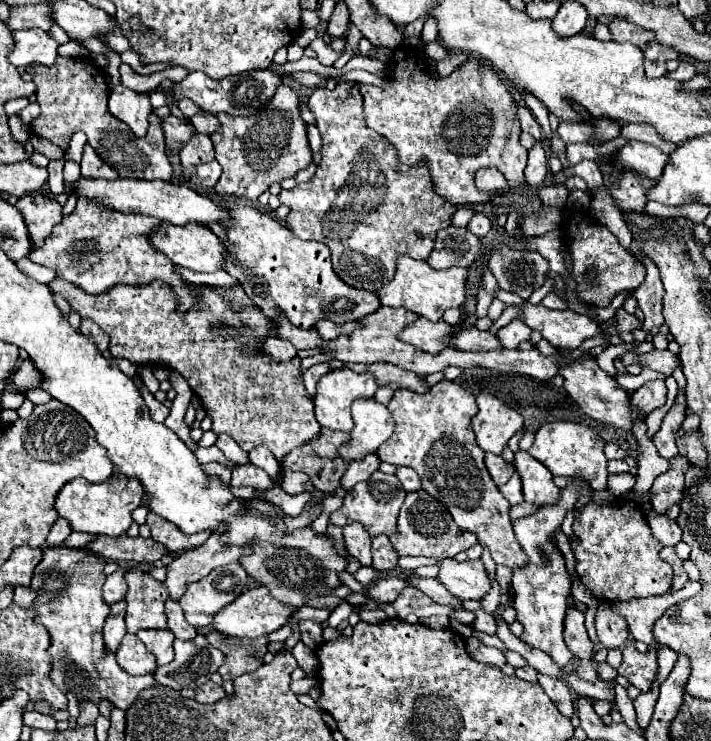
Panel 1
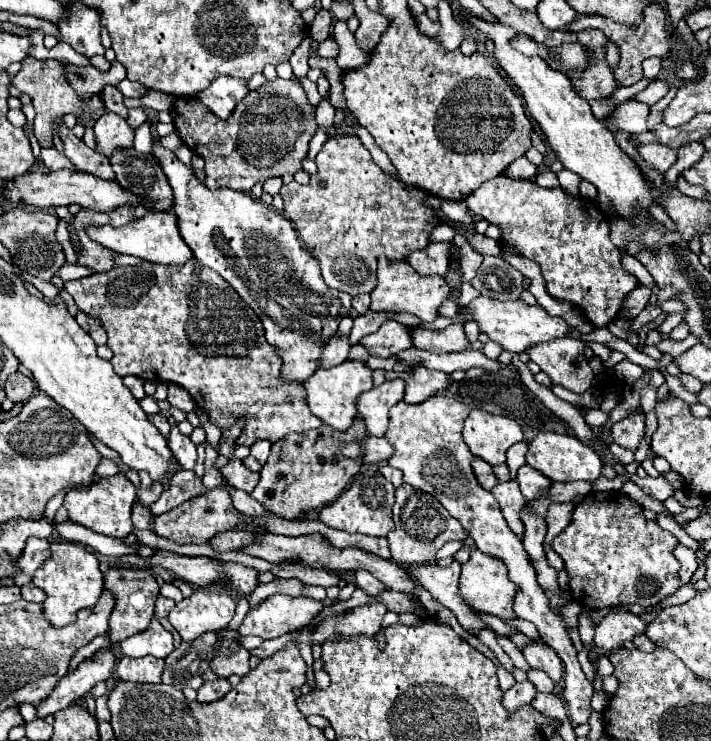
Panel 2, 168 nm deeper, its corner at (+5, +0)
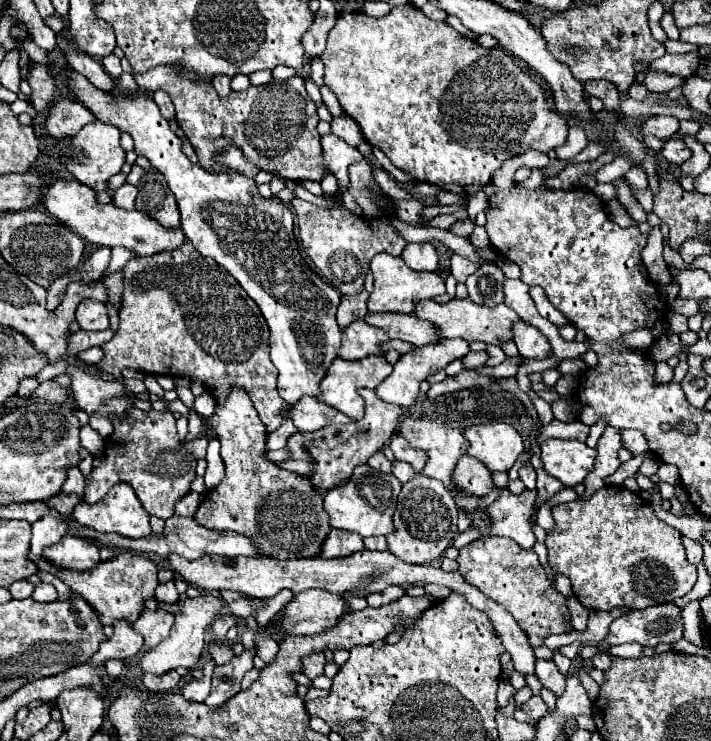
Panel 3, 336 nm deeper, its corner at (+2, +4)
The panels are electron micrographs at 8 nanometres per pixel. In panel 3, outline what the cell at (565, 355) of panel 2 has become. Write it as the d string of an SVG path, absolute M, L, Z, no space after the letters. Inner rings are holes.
M525 322L513 324L513 342L517 344L519 354L523 358L543 360L551 356L549 340L531 324L525 324Z

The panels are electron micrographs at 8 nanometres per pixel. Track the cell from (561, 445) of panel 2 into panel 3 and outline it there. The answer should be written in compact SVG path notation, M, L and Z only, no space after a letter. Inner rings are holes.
M547 438L541 444L541 460L545 470L563 486L577 486L593 470L597 450L579 440Z

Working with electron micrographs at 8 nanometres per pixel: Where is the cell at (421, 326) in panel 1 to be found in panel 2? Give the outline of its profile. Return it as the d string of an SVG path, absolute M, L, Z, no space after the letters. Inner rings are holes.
M386 320L378 328L378 332L364 336L360 344L364 344L370 354L380 358L388 358L392 354L398 354L400 350L414 346L410 340L410 326L400 324L396 320Z

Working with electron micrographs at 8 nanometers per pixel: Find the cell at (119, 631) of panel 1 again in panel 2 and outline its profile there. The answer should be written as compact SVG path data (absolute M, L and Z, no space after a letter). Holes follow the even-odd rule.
M114 644L100 648L92 654L92 658L86 658L84 662L78 664L78 668L72 674L66 674L54 688L52 696L36 704L38 718L44 718L46 714L56 714L58 710L70 706L76 698L84 696L96 682L108 680L116 664L114 656Z

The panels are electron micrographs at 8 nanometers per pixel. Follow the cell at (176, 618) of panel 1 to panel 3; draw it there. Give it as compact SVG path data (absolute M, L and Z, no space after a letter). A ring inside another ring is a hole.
M175 580L159 584L157 590L155 590L155 598L163 600L163 602L177 602L179 600L179 592L175 588Z

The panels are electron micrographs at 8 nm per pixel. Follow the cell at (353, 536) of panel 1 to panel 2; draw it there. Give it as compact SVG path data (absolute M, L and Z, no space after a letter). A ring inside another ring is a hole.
M354 570L354 574L356 574L356 586L360 586L366 594L376 596L382 590L386 590L386 586L378 578L374 578L368 570Z

